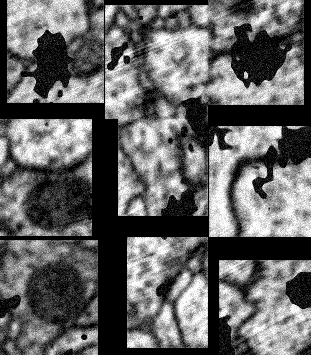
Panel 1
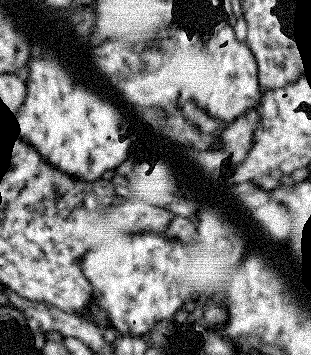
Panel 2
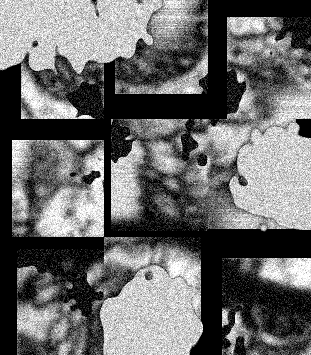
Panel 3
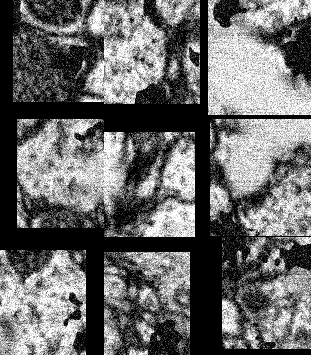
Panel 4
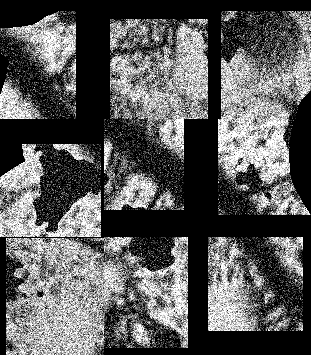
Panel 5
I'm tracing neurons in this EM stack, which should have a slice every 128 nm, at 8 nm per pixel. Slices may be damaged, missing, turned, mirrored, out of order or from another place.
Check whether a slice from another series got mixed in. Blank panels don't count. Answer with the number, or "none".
3

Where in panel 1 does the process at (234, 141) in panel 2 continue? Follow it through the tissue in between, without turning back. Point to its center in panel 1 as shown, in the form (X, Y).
(163, 327)

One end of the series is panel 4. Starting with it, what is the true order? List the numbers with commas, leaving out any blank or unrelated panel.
4, 1, 5, 2

